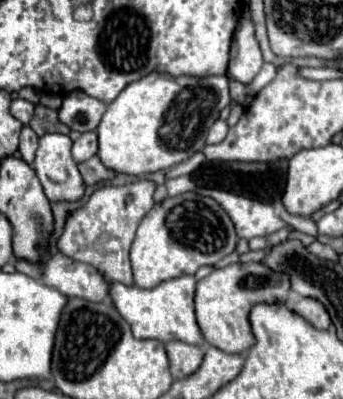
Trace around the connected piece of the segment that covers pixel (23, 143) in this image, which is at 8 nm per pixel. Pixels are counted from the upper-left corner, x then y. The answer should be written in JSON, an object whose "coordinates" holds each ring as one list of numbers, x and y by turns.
{"coordinates":[[25,125,21,129,21,135,19,135,19,155,27,163,33,163,35,151,37,151,37,135,35,135,35,131,29,125]]}

